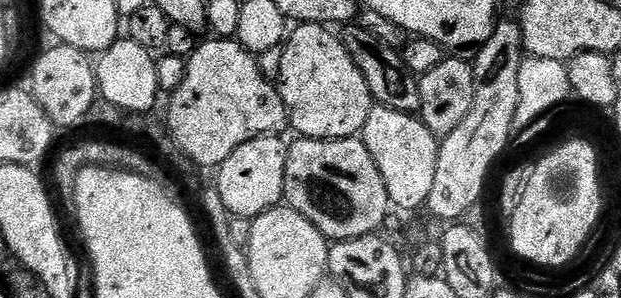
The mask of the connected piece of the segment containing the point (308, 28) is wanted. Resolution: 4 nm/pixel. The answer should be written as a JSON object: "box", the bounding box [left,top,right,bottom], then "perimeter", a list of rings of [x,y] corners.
{"box":[279,22,375,138],"perimeter":[[[306,22],[294,30],[297,31],[288,35],[283,46],[283,68],[279,79],[281,99],[289,113],[289,126],[306,138],[351,138],[360,135],[375,105],[367,80],[363,80],[363,72],[355,68],[355,60],[351,60],[347,48],[336,33],[333,35],[330,27]]]}

